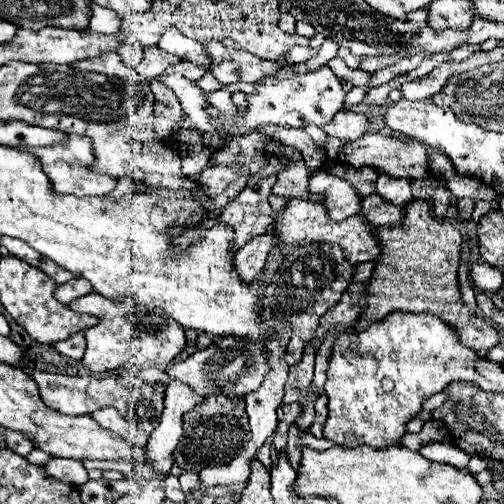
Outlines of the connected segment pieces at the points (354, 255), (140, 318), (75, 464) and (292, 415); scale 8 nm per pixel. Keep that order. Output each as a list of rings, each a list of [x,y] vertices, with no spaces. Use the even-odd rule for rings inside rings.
[[[304,199],[288,201],[286,209],[276,215],[274,227],[276,227],[276,231],[280,231],[280,243],[286,243],[286,245],[304,243],[304,239],[310,241],[310,243],[314,243],[314,241],[338,243],[340,249],[344,251],[344,257],[350,263],[364,263],[364,261],[380,257],[380,253],[382,253],[380,241],[376,241],[374,231],[368,229],[368,223],[364,221],[364,215],[358,213],[358,215],[352,215],[352,217],[336,223],[328,217],[328,209],[322,203],[316,203],[316,201],[304,201]]]
[[[90,293],[74,299],[70,307],[78,313],[90,313],[100,319],[98,325],[86,331],[86,351],[82,357],[82,363],[94,373],[114,371],[114,375],[135,375],[154,367],[164,369],[186,347],[184,329],[178,323],[162,321],[158,315],[148,315],[146,307],[134,305],[132,301],[114,303],[100,293]]]
[[[52,457],[44,467],[46,467],[46,475],[48,475],[48,477],[64,479],[66,483],[82,485],[82,483],[86,483],[86,481],[88,481],[86,467],[82,465],[82,461],[76,461],[76,459]]]
[[[298,402],[283,404],[277,408],[276,413],[279,421],[284,421],[290,425],[302,413],[302,405]]]

